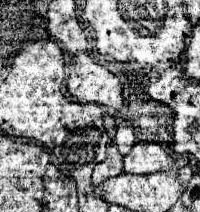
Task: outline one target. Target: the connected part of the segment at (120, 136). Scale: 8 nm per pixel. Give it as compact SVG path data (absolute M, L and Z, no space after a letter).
M121 122L117 126L117 134L115 134L115 144L119 148L119 152L123 156L127 156L135 144L135 134L133 134L133 126L129 122Z

